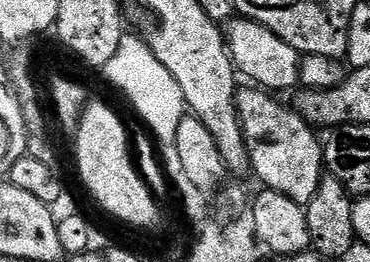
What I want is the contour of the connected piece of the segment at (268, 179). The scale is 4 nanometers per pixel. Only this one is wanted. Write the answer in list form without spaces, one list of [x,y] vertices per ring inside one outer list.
[[[258,87],[240,88],[235,95],[235,106],[239,112],[239,122],[243,138],[249,151],[251,173],[263,180],[266,188],[281,195],[289,195],[298,205],[306,206],[317,191],[319,181],[325,175],[323,146],[320,138],[315,138],[316,130],[308,125],[294,108],[274,101],[272,94]]]

